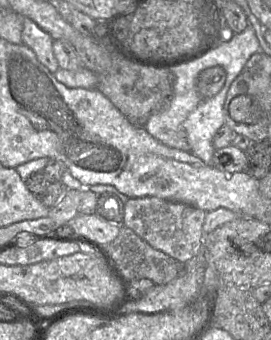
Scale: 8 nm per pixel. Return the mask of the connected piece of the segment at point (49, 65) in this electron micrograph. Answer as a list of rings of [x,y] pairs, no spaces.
[[[23,17],[22,42],[33,50],[38,61],[52,74],[60,68],[53,53],[53,41],[51,35],[36,22]]]

